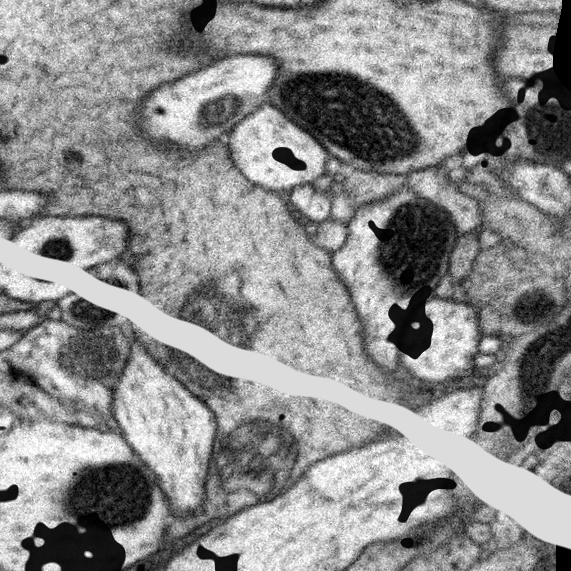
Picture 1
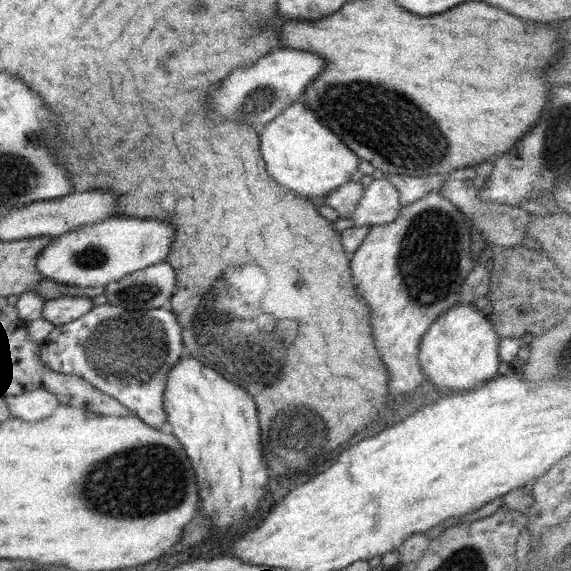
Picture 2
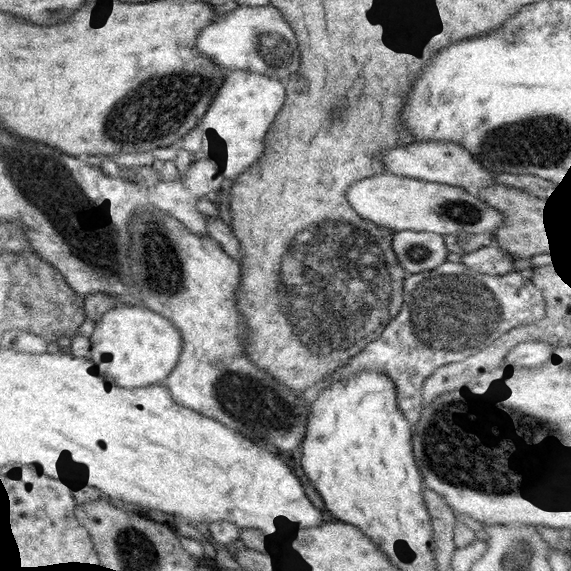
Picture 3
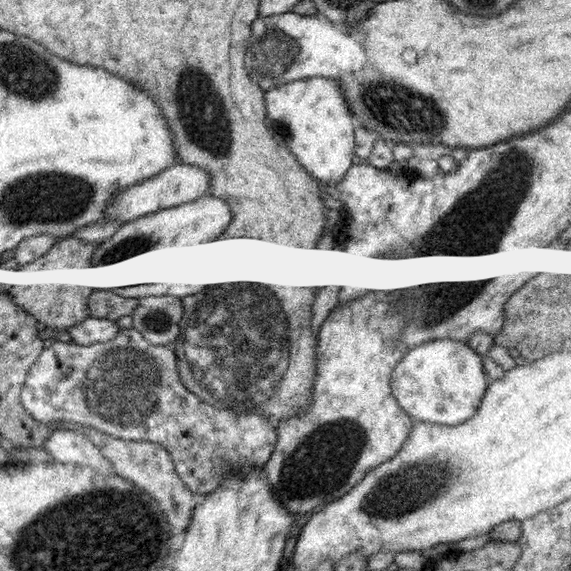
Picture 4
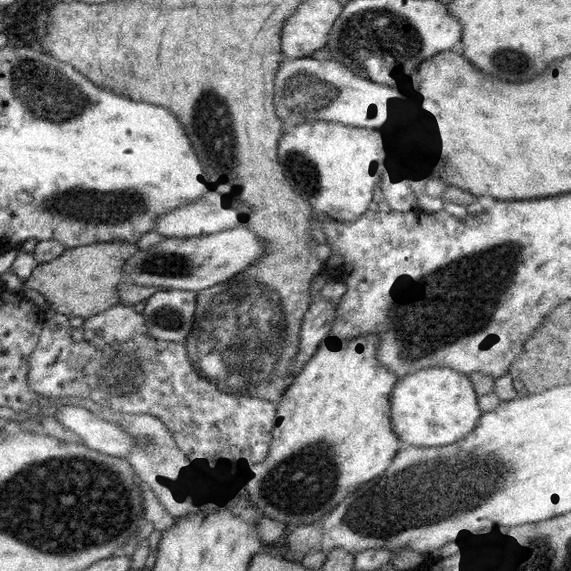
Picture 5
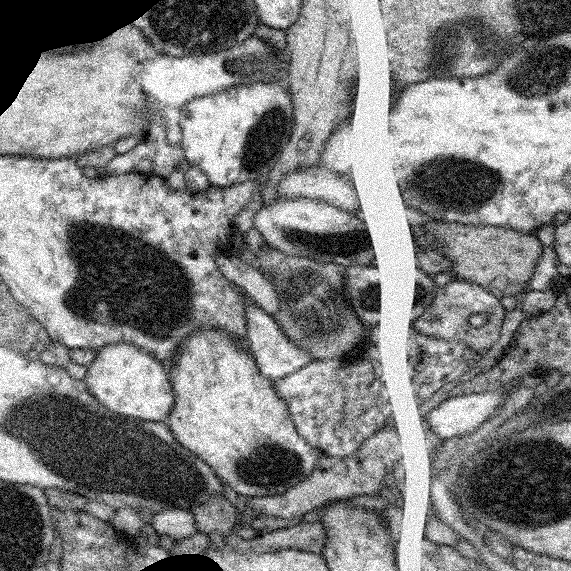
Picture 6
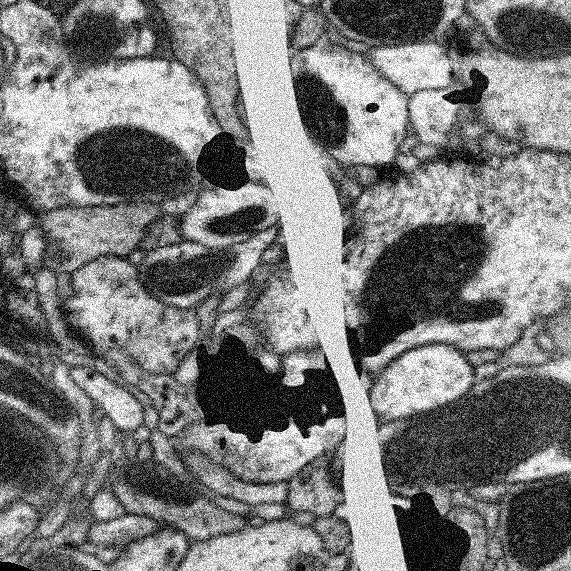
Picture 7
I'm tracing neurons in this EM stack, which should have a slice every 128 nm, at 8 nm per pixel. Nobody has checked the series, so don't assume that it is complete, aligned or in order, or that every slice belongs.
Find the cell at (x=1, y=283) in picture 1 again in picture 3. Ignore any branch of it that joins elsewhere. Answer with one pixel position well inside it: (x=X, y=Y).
(x=394, y=203)

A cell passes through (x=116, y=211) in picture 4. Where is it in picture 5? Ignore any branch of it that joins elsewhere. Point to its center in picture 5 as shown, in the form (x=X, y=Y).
(x=214, y=212)

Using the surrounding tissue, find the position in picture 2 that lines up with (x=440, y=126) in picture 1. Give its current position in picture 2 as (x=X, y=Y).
(x=460, y=130)

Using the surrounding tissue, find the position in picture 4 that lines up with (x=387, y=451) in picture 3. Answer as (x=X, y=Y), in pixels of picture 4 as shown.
(x=207, y=530)

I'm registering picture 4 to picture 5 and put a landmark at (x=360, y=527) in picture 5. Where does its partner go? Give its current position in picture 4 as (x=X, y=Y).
(x=374, y=515)

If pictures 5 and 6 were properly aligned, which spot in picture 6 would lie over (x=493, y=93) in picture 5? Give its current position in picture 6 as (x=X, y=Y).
(x=79, y=58)

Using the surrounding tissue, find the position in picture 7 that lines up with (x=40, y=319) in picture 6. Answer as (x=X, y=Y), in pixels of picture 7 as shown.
(x=536, y=317)

